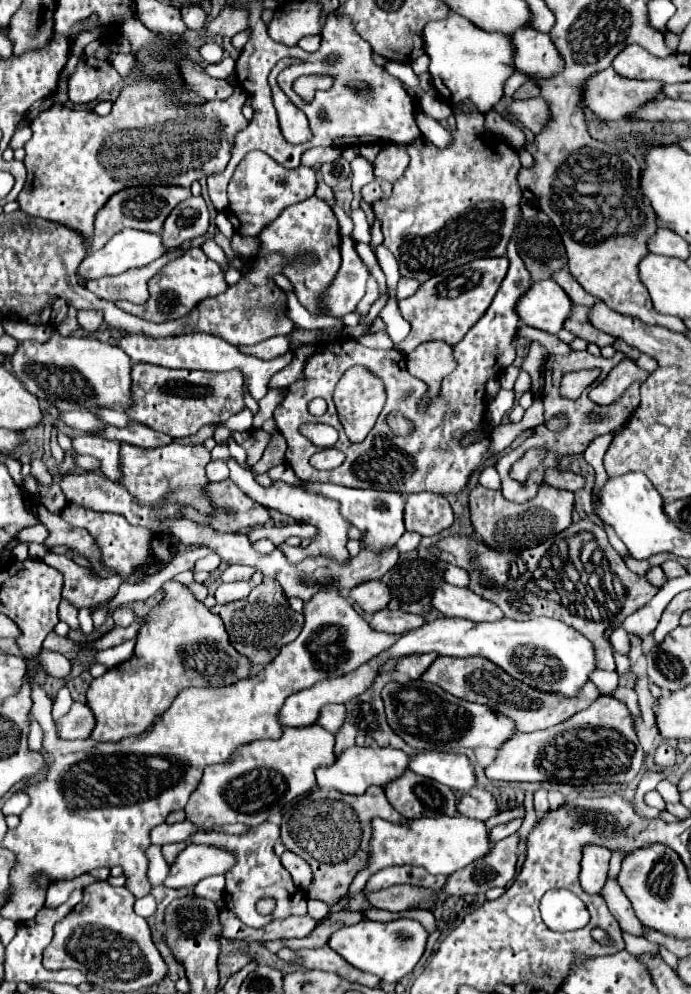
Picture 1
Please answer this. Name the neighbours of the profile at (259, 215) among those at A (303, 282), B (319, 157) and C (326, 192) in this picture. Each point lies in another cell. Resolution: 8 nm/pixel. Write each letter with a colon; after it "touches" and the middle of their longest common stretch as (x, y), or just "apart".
A: touches (284, 210)
B: touches (309, 167)
C: touches (316, 184)

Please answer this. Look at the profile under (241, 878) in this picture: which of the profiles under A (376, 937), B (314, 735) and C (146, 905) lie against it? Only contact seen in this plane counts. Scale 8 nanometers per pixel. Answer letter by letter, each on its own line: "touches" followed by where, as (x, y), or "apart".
A: apart
B: touches (260, 823)
C: apart

